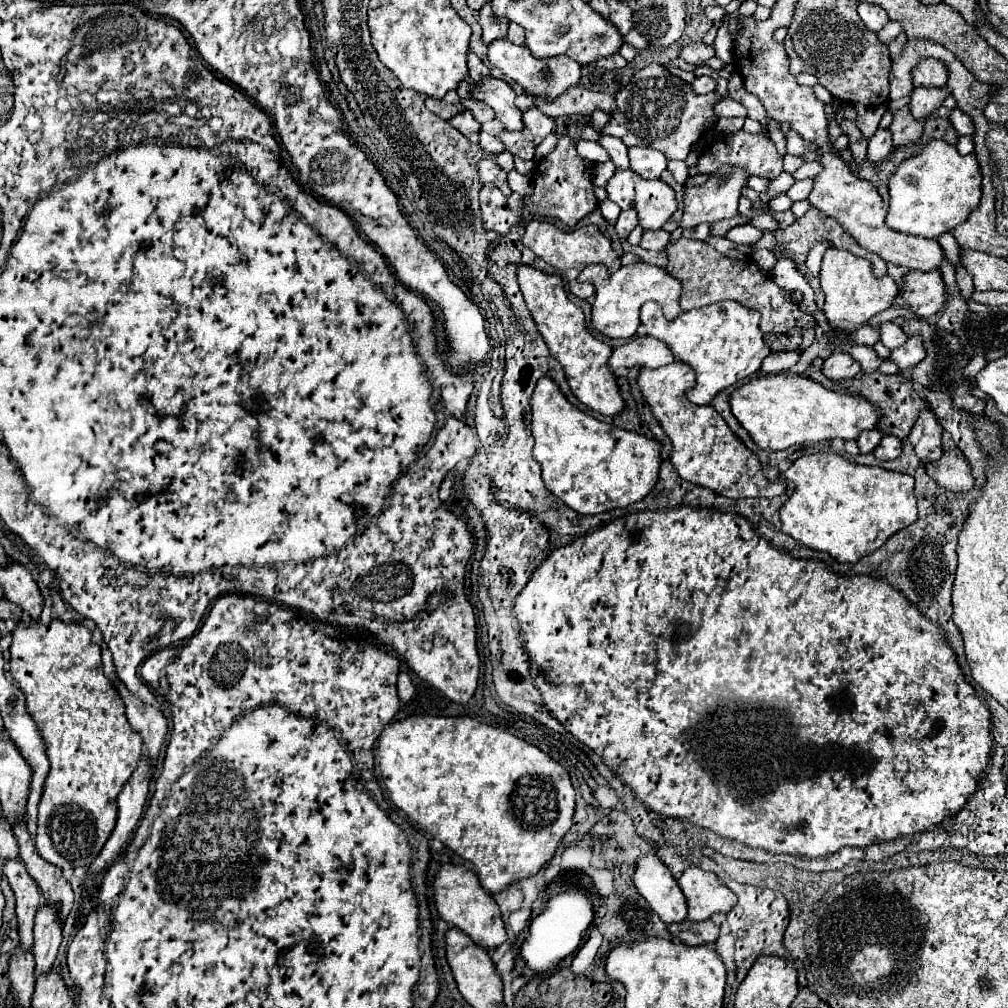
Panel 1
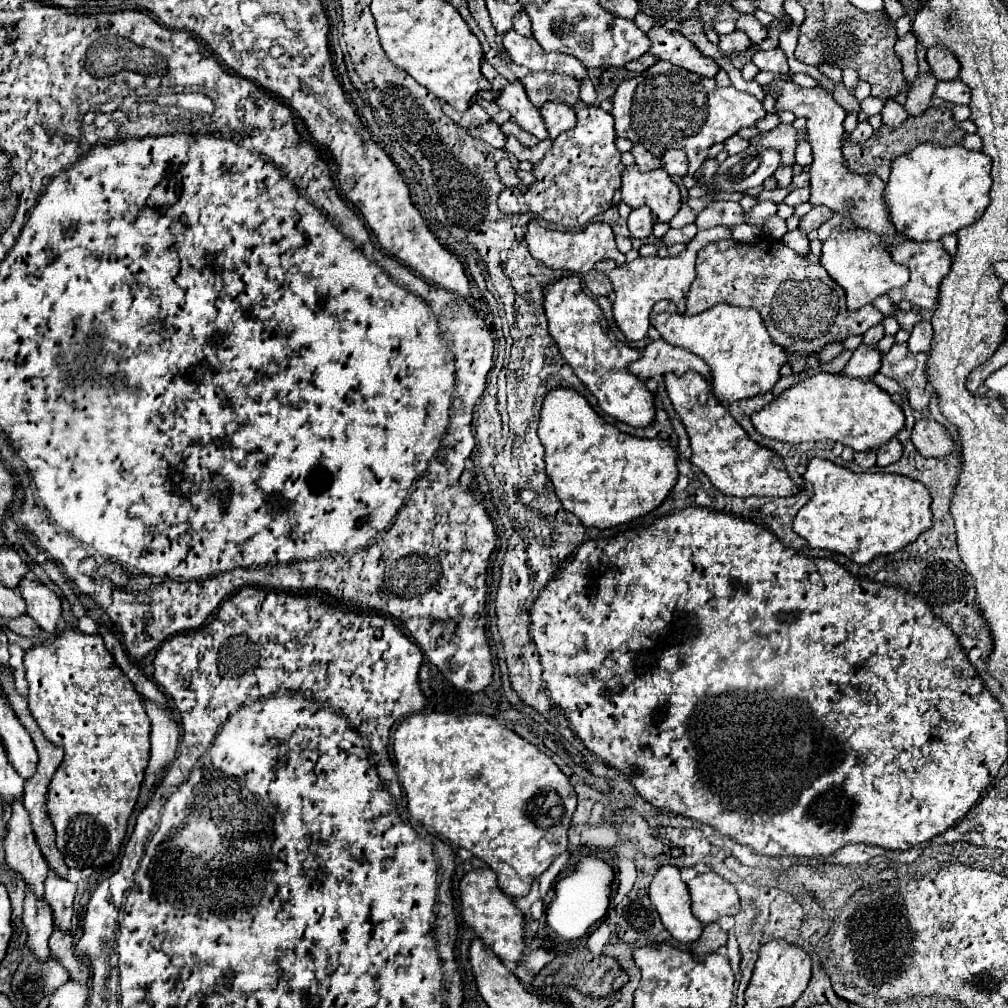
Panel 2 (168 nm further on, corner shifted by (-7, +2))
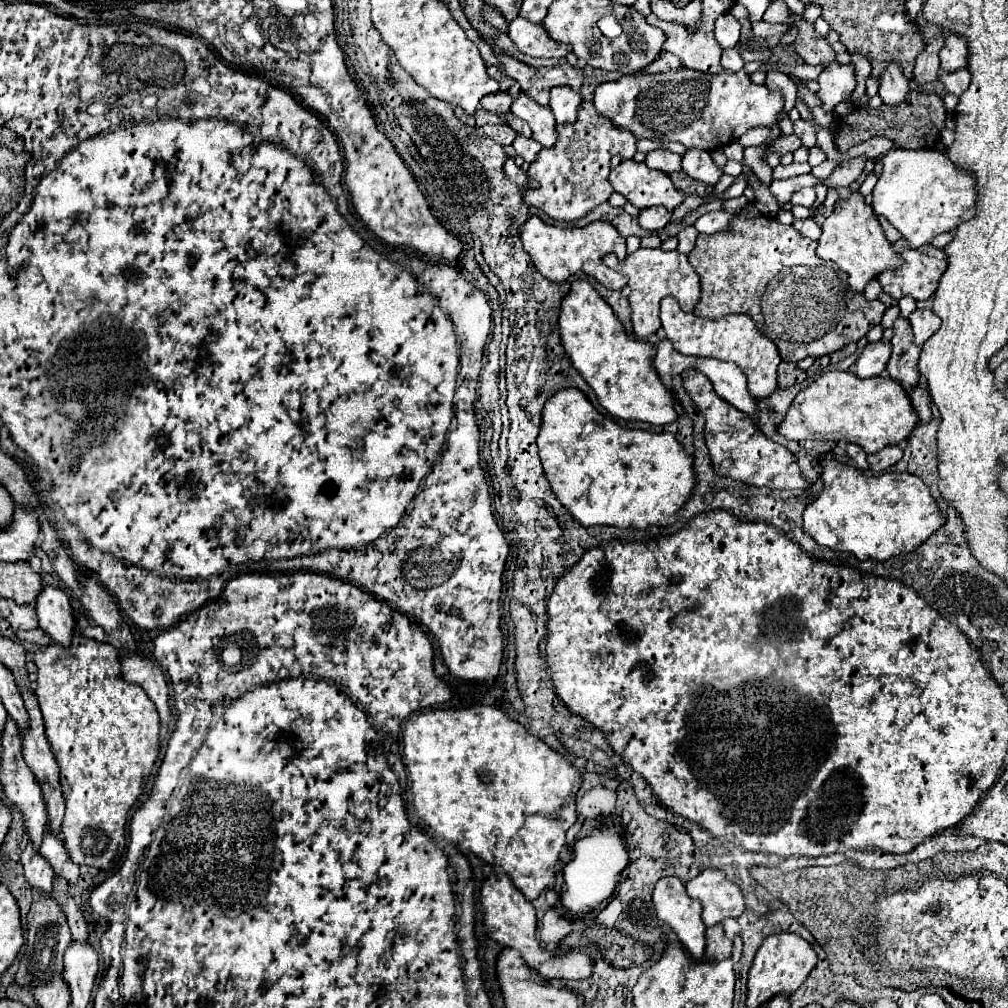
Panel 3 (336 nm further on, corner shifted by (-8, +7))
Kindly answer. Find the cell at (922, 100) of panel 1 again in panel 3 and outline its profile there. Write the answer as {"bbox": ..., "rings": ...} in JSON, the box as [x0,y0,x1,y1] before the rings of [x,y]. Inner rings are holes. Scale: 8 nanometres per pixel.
{"bbox":[941,69,971,97],"rings":[[[959,69],[953,73],[941,73],[941,81],[949,93],[959,97],[963,91],[967,91],[971,83],[971,73],[967,69]]]}

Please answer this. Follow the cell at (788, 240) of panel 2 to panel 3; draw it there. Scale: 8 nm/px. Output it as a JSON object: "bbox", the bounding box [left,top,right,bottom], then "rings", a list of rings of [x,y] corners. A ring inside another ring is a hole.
{"bbox":[793,219,821,241],"rings":[[[795,219],[793,227],[795,227],[801,235],[811,237],[811,239],[815,239],[815,241],[817,241],[819,235],[821,235],[821,227],[819,227],[813,219]]]}

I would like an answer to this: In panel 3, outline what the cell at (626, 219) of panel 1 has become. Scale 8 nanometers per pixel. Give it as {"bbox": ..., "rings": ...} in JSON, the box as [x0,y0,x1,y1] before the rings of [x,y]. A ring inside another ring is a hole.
{"bbox":[639,207,671,233],"rings":[[[649,207],[643,209],[639,215],[639,225],[651,233],[663,229],[669,221],[671,221],[671,211],[667,211],[665,207]]]}

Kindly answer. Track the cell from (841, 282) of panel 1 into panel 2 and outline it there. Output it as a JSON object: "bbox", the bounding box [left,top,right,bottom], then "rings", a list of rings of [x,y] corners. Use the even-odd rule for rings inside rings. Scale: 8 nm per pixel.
{"bbox":[820,228,908,310],"rings":[[[850,228],[842,234],[832,232],[832,236],[822,246],[820,264],[826,268],[830,278],[844,288],[848,310],[874,304],[874,300],[884,296],[888,290],[908,284],[908,270],[902,264],[892,262],[890,252],[884,250],[882,240],[872,232],[858,232],[858,228]]]}

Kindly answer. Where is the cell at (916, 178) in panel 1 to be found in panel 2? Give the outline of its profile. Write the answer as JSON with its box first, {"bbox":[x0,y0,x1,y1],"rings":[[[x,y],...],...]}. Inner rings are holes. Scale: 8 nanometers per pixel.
{"bbox":[884,142,990,242],"rings":[[[928,142],[918,144],[912,152],[892,162],[884,196],[898,234],[916,242],[928,242],[976,222],[990,202],[990,186],[990,158],[984,152]]]}

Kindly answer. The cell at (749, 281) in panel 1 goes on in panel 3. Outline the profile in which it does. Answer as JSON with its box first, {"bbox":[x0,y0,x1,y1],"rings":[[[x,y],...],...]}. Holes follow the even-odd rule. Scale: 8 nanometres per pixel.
{"bbox":[689,211,885,363],"rings":[[[741,211],[733,217],[729,231],[699,235],[695,251],[689,253],[689,263],[701,277],[701,299],[695,313],[705,319],[719,319],[729,313],[751,315],[757,329],[777,345],[783,361],[797,363],[807,355],[823,357],[849,343],[857,343],[871,327],[881,323],[885,305],[879,299],[867,301],[863,293],[851,291],[843,271],[833,261],[817,257],[815,249],[817,241],[803,237],[793,225],[783,225],[775,217]]]}

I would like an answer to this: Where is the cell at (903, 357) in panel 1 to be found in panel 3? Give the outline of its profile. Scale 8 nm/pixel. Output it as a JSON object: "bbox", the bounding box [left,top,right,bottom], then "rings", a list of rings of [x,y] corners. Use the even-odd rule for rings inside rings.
{"bbox":[909,309,941,345],"rings":[[[917,309],[915,313],[911,313],[909,321],[913,325],[913,335],[917,345],[923,345],[941,325],[941,319],[931,309]]]}

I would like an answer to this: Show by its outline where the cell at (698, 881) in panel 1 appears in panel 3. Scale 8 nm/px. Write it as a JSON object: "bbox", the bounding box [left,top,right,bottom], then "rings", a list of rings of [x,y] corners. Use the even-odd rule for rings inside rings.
{"bbox":[687,869,745,927],"rings":[[[705,869],[691,879],[687,883],[687,895],[701,901],[703,921],[707,927],[717,925],[727,917],[739,917],[745,911],[741,889],[719,869]]]}

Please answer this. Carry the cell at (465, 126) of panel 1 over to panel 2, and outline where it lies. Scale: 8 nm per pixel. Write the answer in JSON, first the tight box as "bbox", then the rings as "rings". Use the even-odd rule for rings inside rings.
{"bbox":[468,120,506,148],"rings":[[[490,120],[490,122],[486,122],[486,124],[478,126],[478,128],[470,128],[468,132],[470,132],[472,136],[476,136],[476,138],[488,142],[488,144],[492,144],[494,148],[502,148],[504,142],[506,142],[506,138],[504,138],[500,126],[498,126],[494,120]]]}

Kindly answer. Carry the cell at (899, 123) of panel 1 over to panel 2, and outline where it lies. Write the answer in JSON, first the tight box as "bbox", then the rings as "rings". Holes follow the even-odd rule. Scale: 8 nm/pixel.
{"bbox":[904,74,936,116],"rings":[[[924,74],[924,76],[916,76],[914,84],[908,90],[908,100],[904,104],[906,112],[910,116],[920,116],[922,112],[926,112],[932,104],[930,98],[934,94],[934,86],[936,86],[936,78],[932,74]]]}

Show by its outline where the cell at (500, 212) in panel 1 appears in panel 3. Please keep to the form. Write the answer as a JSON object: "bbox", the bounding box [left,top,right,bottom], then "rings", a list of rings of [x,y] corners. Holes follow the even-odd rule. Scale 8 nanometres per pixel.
{"bbox":[525,101,637,221],"rings":[[[591,101],[581,103],[575,123],[557,125],[557,133],[559,139],[555,147],[543,149],[527,171],[529,179],[537,181],[539,187],[527,189],[525,199],[529,205],[545,211],[553,219],[575,221],[609,199],[609,195],[613,193],[613,187],[609,183],[611,157],[621,155],[625,159],[631,159],[637,151],[637,139],[633,139],[629,131],[613,127],[613,123],[605,119],[605,115],[597,113]]]}

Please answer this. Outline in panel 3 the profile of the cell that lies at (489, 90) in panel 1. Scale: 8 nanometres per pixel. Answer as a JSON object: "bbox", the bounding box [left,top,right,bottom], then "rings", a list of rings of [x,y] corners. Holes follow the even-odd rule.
{"bbox":[511,93,557,149],"rings":[[[521,93],[515,99],[515,103],[511,107],[511,113],[529,123],[529,127],[533,131],[533,139],[539,141],[543,147],[549,149],[549,147],[555,145],[555,141],[557,141],[555,117],[553,117],[549,107],[535,105],[533,99],[529,99],[525,93]]]}

